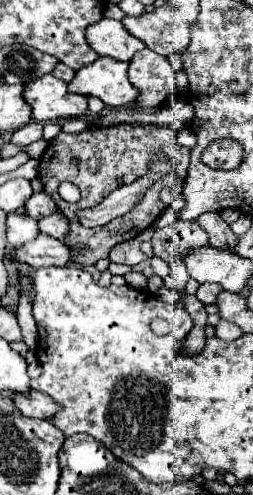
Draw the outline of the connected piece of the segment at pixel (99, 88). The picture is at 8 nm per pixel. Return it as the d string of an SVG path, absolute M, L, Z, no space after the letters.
M98 56L92 64L76 70L76 76L72 78L72 82L68 82L68 90L72 94L96 96L112 108L126 106L132 104L138 96L138 90L130 86L126 72L126 62L108 56Z

